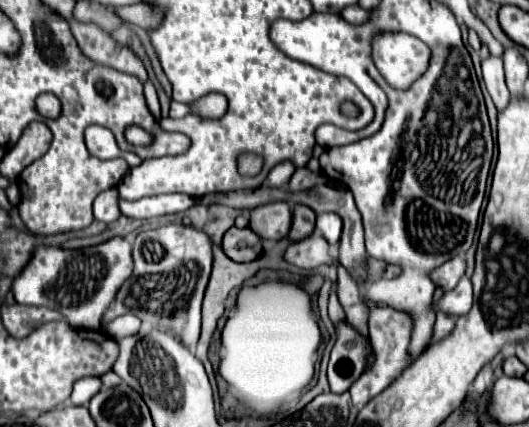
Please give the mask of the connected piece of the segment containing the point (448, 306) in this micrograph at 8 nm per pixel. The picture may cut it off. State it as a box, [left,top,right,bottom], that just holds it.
[435,277,473,317]

